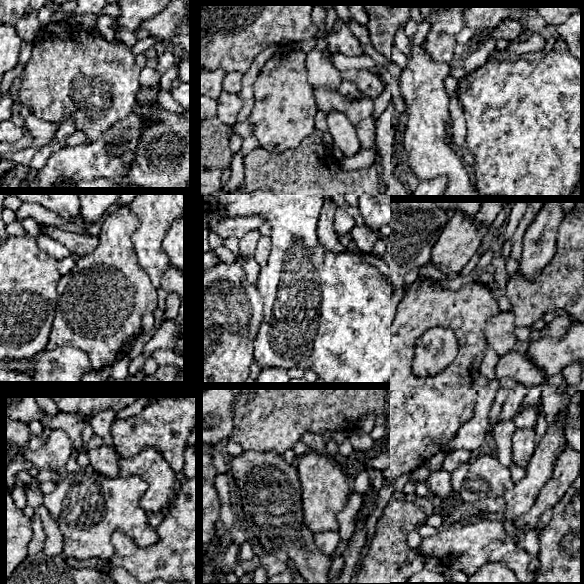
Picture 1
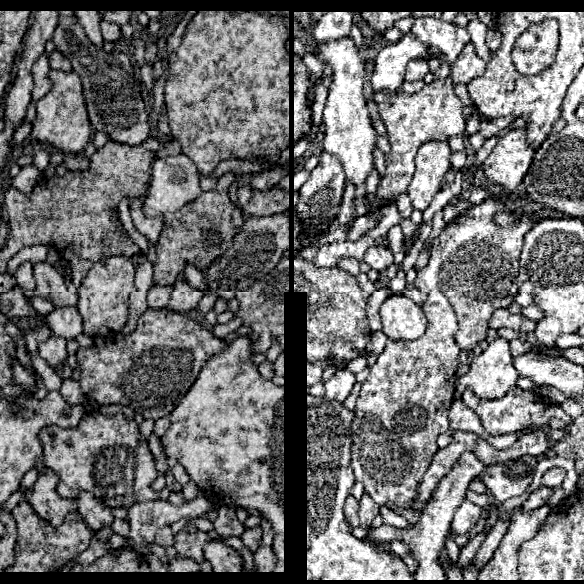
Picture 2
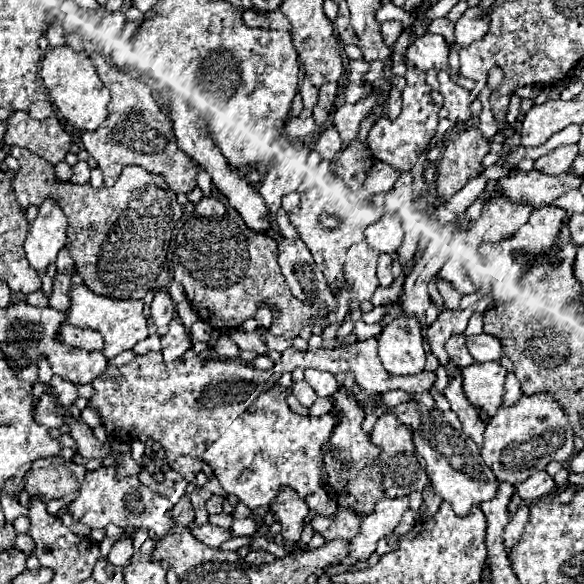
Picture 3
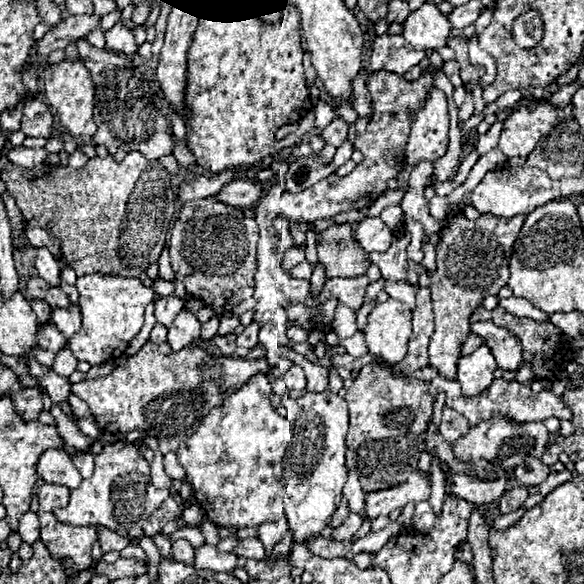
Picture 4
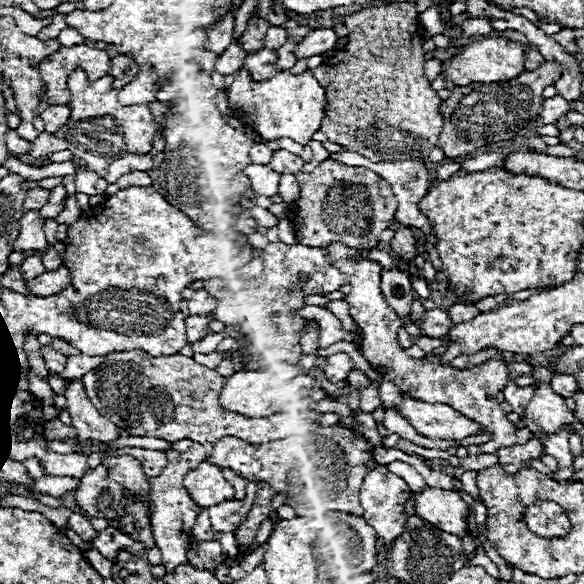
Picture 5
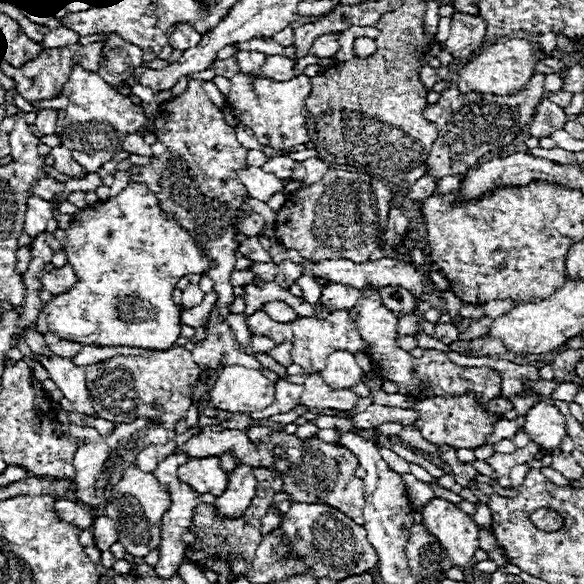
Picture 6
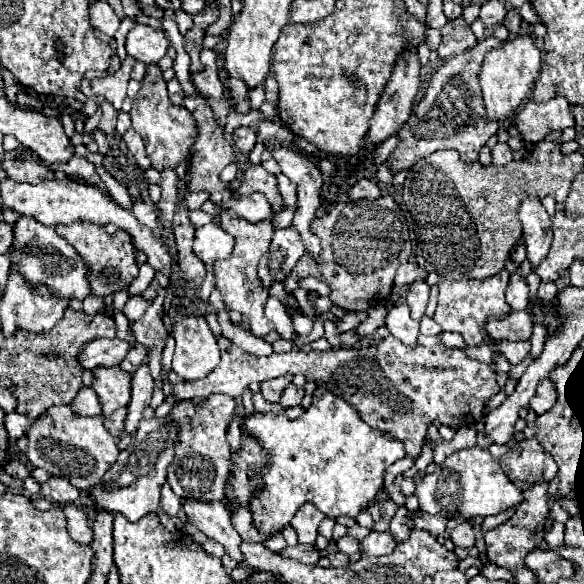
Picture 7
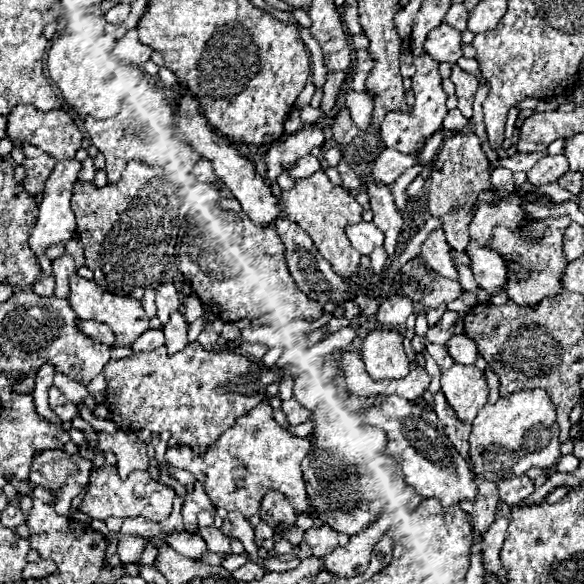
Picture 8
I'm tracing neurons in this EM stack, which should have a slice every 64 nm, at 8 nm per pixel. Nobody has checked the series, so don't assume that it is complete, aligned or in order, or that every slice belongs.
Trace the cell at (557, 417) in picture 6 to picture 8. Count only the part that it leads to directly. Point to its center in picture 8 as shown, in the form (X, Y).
(444, 45)

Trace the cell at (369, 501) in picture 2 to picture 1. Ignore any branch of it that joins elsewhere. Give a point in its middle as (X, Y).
(246, 248)

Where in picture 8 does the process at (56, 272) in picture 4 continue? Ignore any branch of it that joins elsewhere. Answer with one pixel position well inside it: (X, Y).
(55, 226)

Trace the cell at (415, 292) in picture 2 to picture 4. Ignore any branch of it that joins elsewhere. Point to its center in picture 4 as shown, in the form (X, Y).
(394, 265)

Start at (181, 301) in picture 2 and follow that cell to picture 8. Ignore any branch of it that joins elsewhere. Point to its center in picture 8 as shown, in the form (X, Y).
(176, 333)

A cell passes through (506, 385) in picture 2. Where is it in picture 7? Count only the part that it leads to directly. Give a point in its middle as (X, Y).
(112, 386)

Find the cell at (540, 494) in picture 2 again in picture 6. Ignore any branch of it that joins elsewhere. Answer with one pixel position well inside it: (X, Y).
(71, 512)

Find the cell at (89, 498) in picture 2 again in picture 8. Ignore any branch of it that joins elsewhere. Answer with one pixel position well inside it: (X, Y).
(130, 547)

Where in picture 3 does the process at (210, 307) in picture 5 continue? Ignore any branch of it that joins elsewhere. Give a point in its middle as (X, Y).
(303, 393)

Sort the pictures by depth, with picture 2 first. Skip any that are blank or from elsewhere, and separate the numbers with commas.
2, 1, 5, 4, 6, 7, 3, 8

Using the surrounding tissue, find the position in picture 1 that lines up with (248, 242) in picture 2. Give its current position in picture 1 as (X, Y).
(130, 152)

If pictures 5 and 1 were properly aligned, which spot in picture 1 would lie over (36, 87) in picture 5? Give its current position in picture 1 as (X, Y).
(133, 441)

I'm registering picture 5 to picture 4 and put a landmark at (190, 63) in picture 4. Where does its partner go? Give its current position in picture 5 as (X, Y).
(528, 181)

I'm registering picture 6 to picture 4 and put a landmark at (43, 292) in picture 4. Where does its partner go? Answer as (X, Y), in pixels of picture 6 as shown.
(296, 44)

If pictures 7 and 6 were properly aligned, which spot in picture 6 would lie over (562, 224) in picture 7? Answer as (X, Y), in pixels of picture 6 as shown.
(354, 20)

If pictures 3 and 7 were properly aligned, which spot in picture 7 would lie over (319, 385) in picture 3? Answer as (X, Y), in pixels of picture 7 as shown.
(278, 392)

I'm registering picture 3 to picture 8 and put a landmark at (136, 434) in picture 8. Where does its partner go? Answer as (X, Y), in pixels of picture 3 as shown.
(131, 443)

